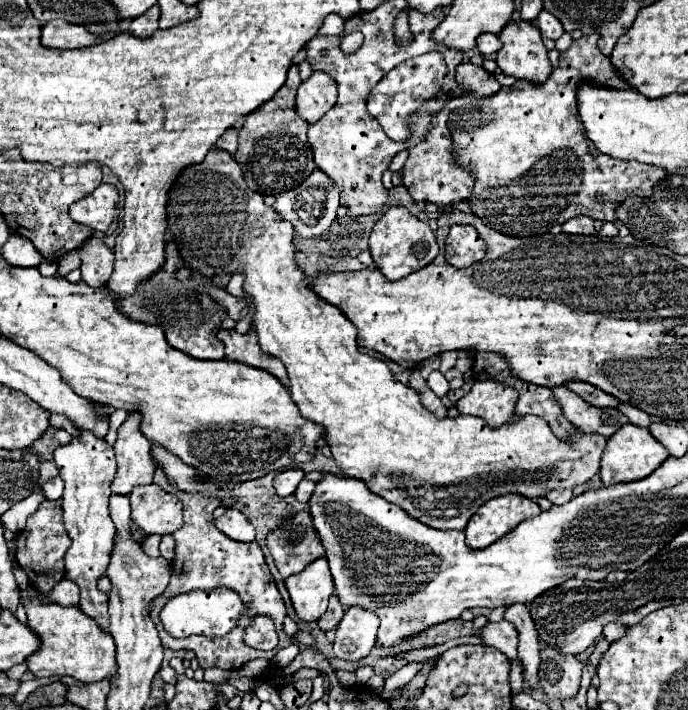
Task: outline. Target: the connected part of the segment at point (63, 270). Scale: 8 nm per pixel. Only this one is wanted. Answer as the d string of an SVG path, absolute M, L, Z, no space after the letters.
M73 250L73 252L69 252L67 256L63 256L63 258L57 262L57 276L65 278L71 270L75 270L75 268L79 268L79 266L81 266L79 252L77 252L77 250Z

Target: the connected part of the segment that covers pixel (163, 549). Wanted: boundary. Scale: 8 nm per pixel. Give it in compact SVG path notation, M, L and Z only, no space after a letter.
M163 536L160 544L160 555L167 560L173 560L175 556L175 540L173 536Z

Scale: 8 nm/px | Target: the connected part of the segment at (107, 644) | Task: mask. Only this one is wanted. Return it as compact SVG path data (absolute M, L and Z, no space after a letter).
M31 588L21 592L21 602L27 612L27 626L39 636L39 652L31 654L25 664L35 678L43 676L73 676L83 684L99 682L107 676L115 676L115 642L103 632L95 620L85 616L77 606L59 606L39 598Z

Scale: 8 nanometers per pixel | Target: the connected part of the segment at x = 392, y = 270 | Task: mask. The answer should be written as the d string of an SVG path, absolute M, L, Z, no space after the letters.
M393 206L373 226L373 232L369 236L369 252L371 252L377 268L389 280L401 280L401 278L425 268L427 264L431 264L435 260L435 256L439 254L439 246L435 242L435 234L427 226L427 222L417 220L403 206Z

